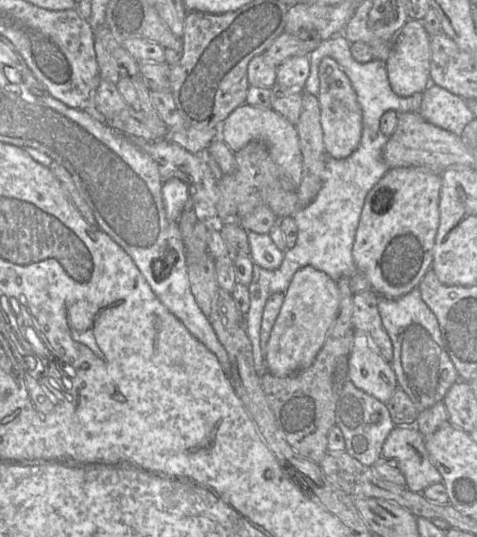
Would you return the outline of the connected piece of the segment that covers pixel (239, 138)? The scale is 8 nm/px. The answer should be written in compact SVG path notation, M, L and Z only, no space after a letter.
M246 103L237 107L221 123L219 139L222 139L234 153L251 141L264 142L280 172L289 177L296 185L300 183L302 179L302 154L296 126L271 107L256 107Z

